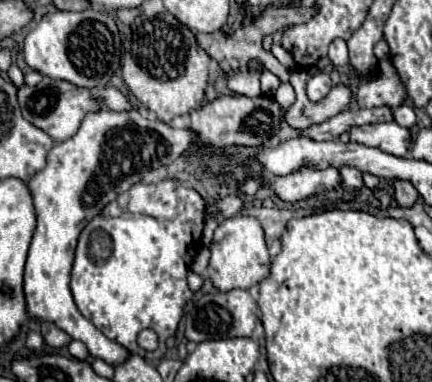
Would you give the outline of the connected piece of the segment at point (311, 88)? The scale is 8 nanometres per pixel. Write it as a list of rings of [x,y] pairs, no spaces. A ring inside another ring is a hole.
[[[318,68],[318,70],[310,76],[310,80],[308,80],[308,98],[310,98],[312,102],[318,102],[318,100],[322,100],[322,98],[330,92],[330,88],[332,88],[330,76],[328,76],[324,70]]]

